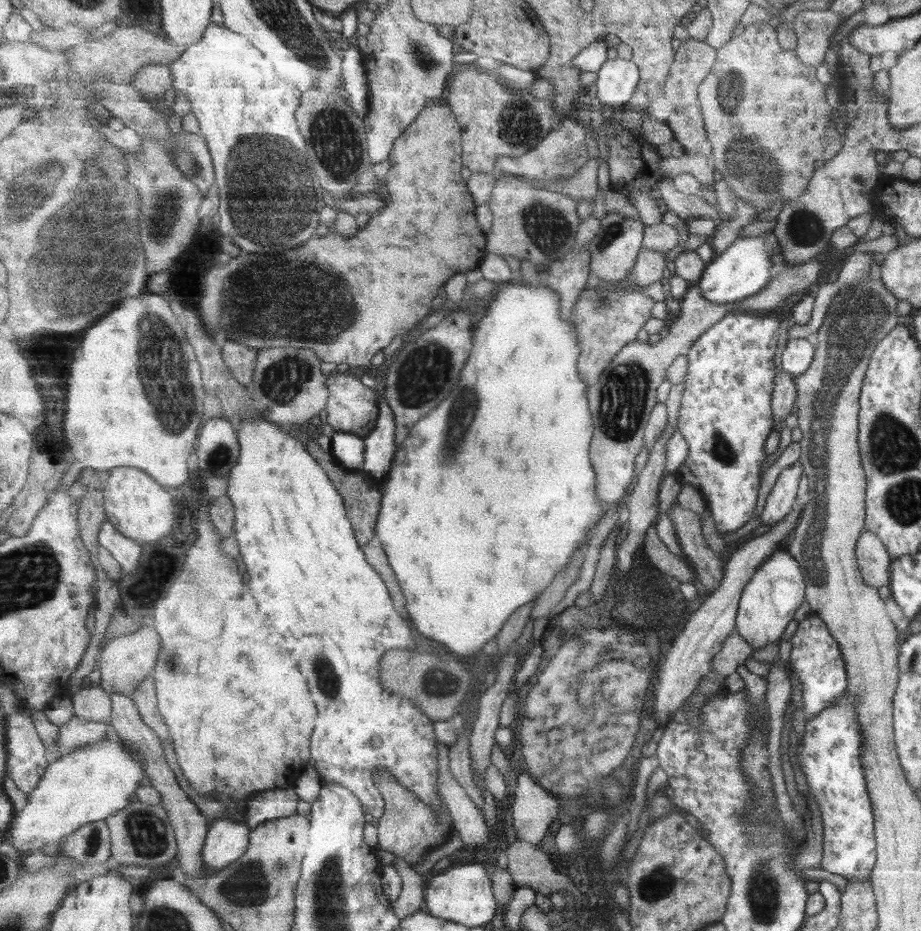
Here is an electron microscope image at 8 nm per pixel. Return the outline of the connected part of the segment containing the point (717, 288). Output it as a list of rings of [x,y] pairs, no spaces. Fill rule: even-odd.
[[[767,231],[763,234],[767,235],[767,242],[769,247],[765,245],[765,239],[758,237],[737,237],[723,252],[713,257],[711,262],[706,263],[703,272],[696,282],[696,286],[700,290],[700,295],[713,304],[733,304],[738,303],[740,300],[745,299],[747,296],[754,295],[764,288],[768,282],[768,268],[771,266],[769,256],[771,250],[778,248],[777,241],[772,235],[772,231]]]

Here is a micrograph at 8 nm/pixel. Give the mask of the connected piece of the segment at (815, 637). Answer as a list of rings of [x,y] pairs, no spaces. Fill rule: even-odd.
[[[811,612],[797,623],[797,628],[789,641],[791,642],[791,654],[788,661],[801,684],[802,712],[806,721],[823,708],[830,707],[839,696],[844,695],[848,685],[845,663],[839,645],[829,634],[825,623]]]

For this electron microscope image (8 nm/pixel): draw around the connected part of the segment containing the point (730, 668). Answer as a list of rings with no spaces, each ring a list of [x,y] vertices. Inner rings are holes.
[[[735,630],[731,632],[722,642],[720,651],[714,654],[711,661],[711,672],[727,676],[735,672],[735,667],[738,664],[744,664],[744,660],[751,654],[754,648],[750,647],[745,640],[739,636]]]

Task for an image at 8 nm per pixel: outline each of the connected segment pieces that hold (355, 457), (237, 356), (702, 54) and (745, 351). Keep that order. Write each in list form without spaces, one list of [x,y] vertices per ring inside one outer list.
[[[340,431],[334,432],[332,452],[333,456],[345,468],[355,471],[363,470],[366,459],[366,446],[364,440],[359,436]]]
[[[229,334],[227,336],[229,338],[222,349],[224,361],[241,384],[253,383],[258,367],[259,349],[239,344],[238,341],[232,340],[232,336]]]
[[[691,38],[681,41],[681,45],[676,50],[676,59],[671,67],[671,73],[669,73],[667,83],[665,83],[665,96],[673,104],[673,114],[669,118],[669,124],[671,124],[677,140],[683,144],[683,149],[688,155],[701,155],[708,161],[711,160],[711,147],[707,142],[703,128],[704,124],[697,96],[697,87],[703,83],[703,79],[709,73],[715,57],[716,49],[711,48],[703,41]]]
[[[744,312],[725,313],[723,318],[712,324],[703,334],[700,334],[687,350],[689,361],[688,375],[686,376],[684,385],[684,397],[682,400],[681,416],[679,418],[679,428],[681,435],[689,442],[689,456],[684,462],[678,476],[677,481],[682,485],[689,485],[700,494],[704,504],[712,514],[714,525],[719,533],[726,533],[741,528],[749,518],[755,517],[753,510],[755,510],[755,499],[757,498],[757,490],[759,490],[759,481],[761,474],[759,473],[759,465],[764,459],[764,443],[771,432],[771,391],[773,390],[773,379],[776,373],[773,367],[773,352],[777,348],[777,337],[779,330],[779,322],[777,319],[771,317],[753,318]]]

